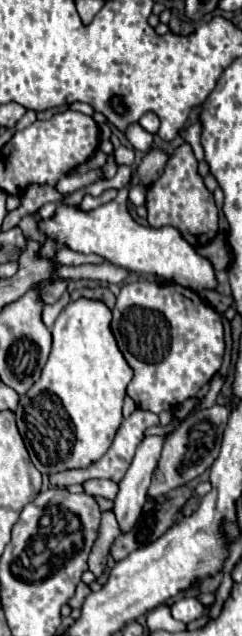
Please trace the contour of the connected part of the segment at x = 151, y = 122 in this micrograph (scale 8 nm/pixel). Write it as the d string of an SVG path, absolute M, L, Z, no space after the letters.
M147 112L147 114L143 114L143 118L139 120L139 124L141 124L141 128L145 128L147 132L157 134L157 128L159 128L159 118L157 118L153 112Z

